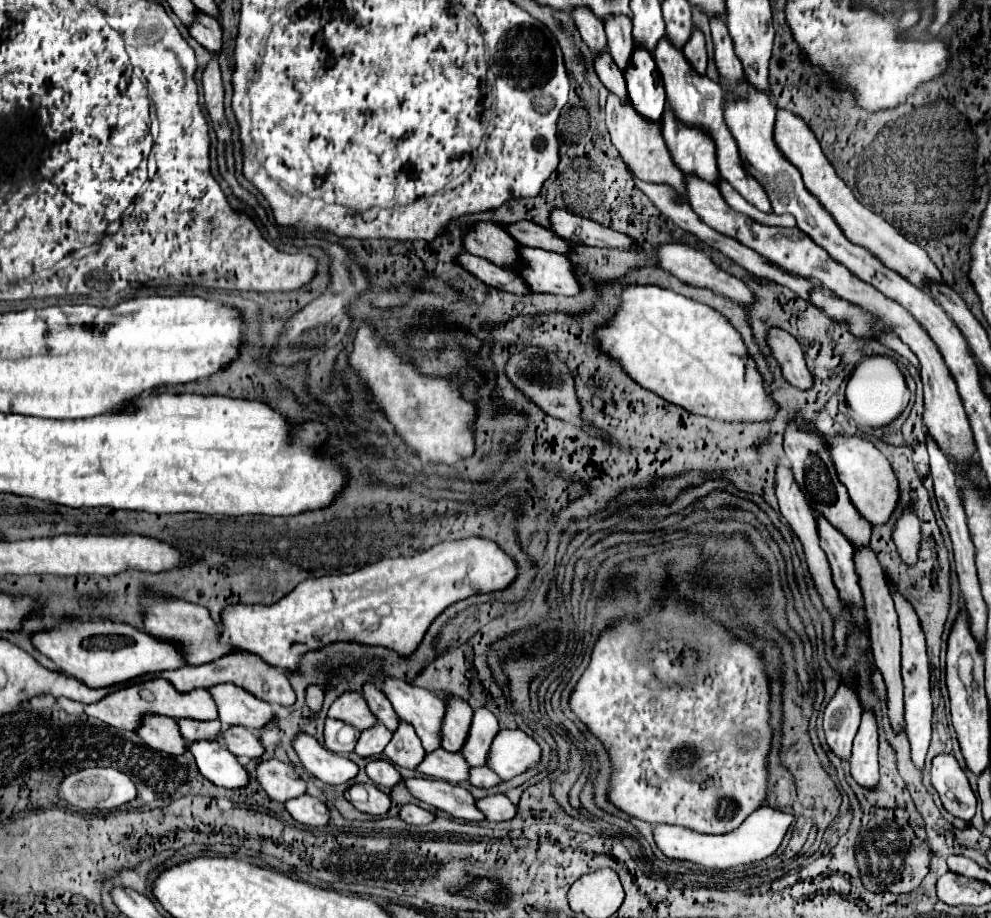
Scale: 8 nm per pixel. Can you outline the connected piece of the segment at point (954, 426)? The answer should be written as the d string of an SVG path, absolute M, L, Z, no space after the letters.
M684 173L684 185L686 185L686 197L688 197L688 203L690 203L692 211L706 225L710 225L712 229L716 229L716 231L720 231L720 233L724 233L728 237L738 239L746 247L760 253L764 259L780 265L784 271L796 273L800 277L814 279L820 285L834 291L838 297L848 299L850 303L856 303L858 307L864 307L864 311L870 311L874 317L878 317L886 329L894 331L912 349L912 353L920 361L920 373L922 373L922 383L924 383L924 403L926 403L924 427L930 427L930 433L934 435L934 439L938 439L938 445L942 447L942 451L948 457L954 457L958 463L962 463L956 469L956 473L960 473L966 467L972 453L974 453L974 441L972 441L970 423L968 423L968 417L964 413L962 399L960 399L960 395L956 391L956 383L950 377L950 371L946 369L946 363L944 363L938 347L934 345L930 335L920 327L920 323L904 307L900 307L898 303L886 299L872 285L868 285L862 279L858 279L856 275L852 275L842 263L830 259L830 255L826 255L826 251L822 251L822 247L818 247L804 231L798 231L798 227L786 229L786 227L766 227L766 225L754 223L746 215L732 211L726 205L726 201L722 199L718 187L714 183L706 183L698 175Z

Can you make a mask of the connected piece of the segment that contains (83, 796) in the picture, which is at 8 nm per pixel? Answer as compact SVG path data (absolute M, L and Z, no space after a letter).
M88 767L70 773L58 785L58 795L80 811L114 809L136 797L136 787L118 769Z

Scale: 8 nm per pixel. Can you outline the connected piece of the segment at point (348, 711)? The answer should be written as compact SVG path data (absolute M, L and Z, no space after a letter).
M344 691L328 709L328 717L340 719L358 731L364 731L366 727L372 727L378 719L370 713L366 707L366 701L358 691Z

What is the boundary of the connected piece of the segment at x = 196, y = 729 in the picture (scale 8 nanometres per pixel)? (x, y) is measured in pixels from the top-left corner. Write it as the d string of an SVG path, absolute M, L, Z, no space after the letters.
M174 719L180 727L180 733L184 741L194 741L194 739L220 739L220 723L218 719L214 721L198 721L198 719Z

